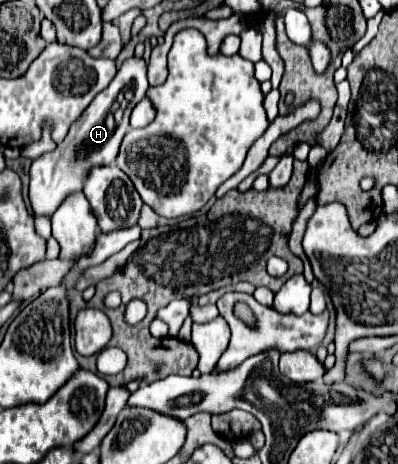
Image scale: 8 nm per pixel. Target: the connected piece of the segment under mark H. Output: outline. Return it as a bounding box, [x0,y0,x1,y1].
[28,58,146,216]

